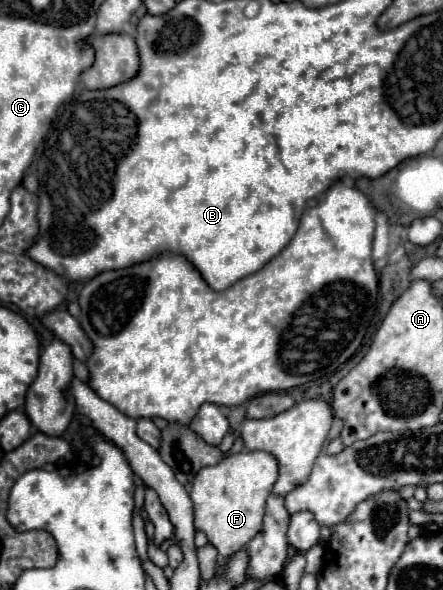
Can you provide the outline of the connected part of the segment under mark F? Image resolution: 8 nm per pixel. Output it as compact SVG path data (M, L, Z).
M268 452L230 454L218 466L206 466L194 478L190 498L194 502L194 526L208 536L220 556L228 558L242 550L262 528L266 498L278 478L278 464Z

